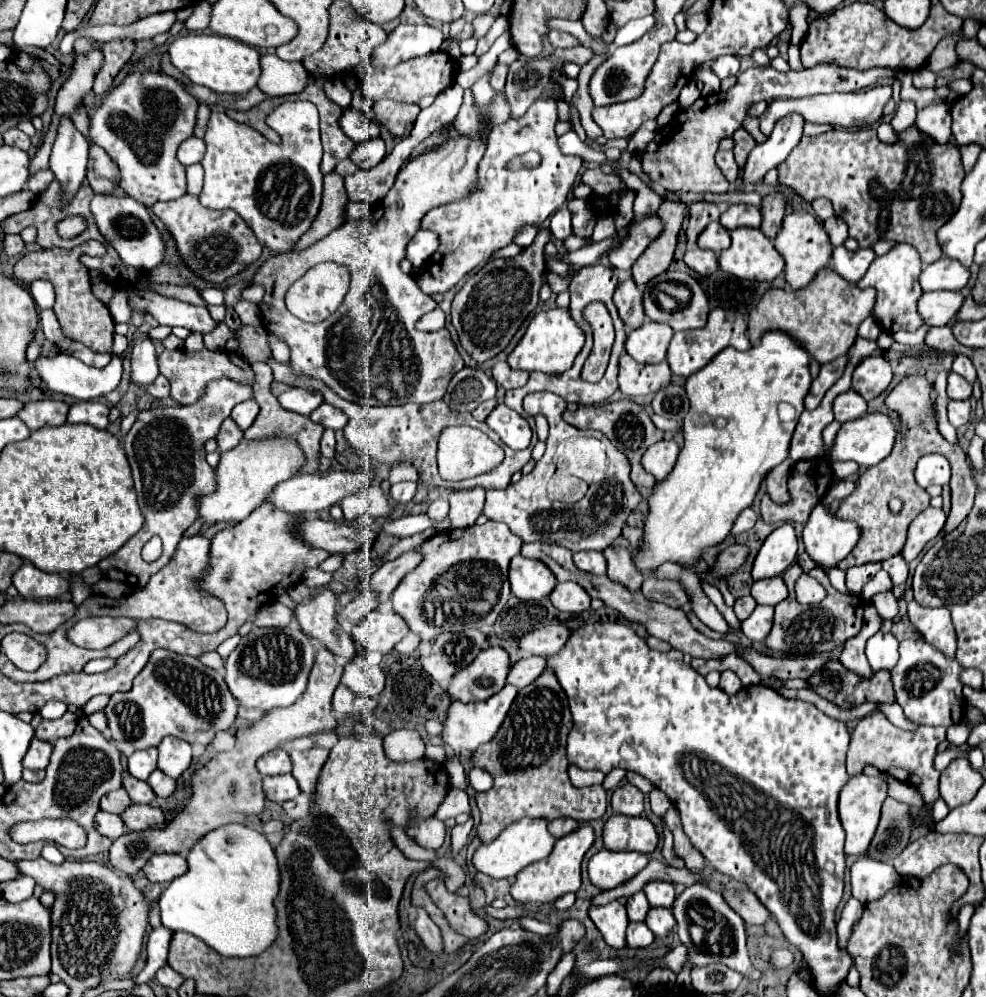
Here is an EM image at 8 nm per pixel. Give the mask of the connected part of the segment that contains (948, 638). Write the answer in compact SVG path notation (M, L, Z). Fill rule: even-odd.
M912 600L908 602L908 618L918 628L918 632L926 642L937 649L942 649L948 658L954 658L956 632L952 626L948 608L928 608Z

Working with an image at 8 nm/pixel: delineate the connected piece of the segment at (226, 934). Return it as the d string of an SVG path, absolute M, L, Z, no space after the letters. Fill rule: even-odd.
M226 824L208 832L200 842L194 844L188 856L188 872L168 884L162 892L160 904L160 922L170 930L184 930L208 946L212 946L222 956L258 956L262 954L276 938L276 908L274 898L278 892L278 862L274 850L262 832L246 828L242 824Z

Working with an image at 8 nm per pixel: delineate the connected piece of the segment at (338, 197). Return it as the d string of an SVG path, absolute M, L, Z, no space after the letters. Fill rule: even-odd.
M336 172L326 174L324 176L324 194L322 194L320 212L318 212L312 228L308 230L308 234L304 234L304 238L296 244L296 250L308 248L316 240L324 238L332 230L336 230L336 226L340 226L344 222L346 204L348 204L348 196L346 196L346 190L344 190L344 178Z

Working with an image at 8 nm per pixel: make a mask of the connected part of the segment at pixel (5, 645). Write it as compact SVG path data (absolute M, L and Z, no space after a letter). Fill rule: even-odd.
M10 632L4 640L2 640L2 652L6 652L6 656L18 664L18 668L26 668L26 670L36 670L40 664L44 664L46 658L46 650L40 642L34 642L32 636L26 636L22 632Z

